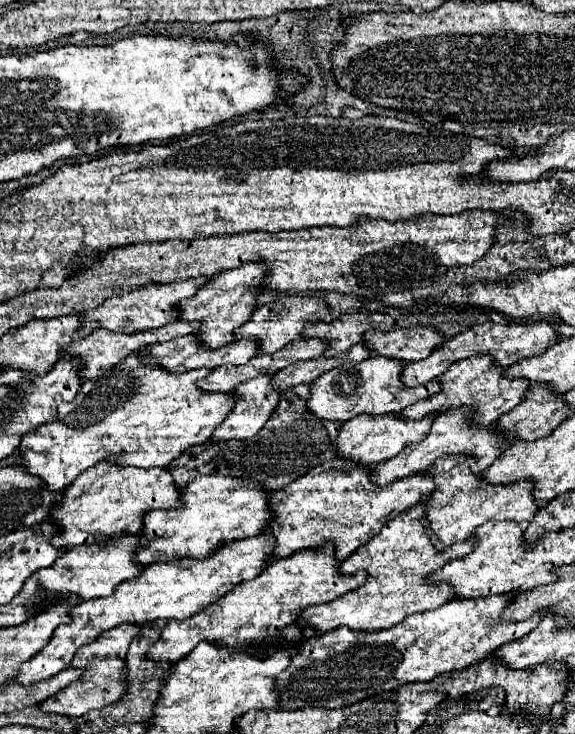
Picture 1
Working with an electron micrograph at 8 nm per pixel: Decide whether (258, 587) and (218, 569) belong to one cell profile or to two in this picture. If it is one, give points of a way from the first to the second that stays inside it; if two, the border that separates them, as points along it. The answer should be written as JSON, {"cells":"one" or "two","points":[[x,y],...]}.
{"cells":"two","points":[[219,600],[227,592],[233,591],[237,584],[242,584],[259,576],[268,562]]}

